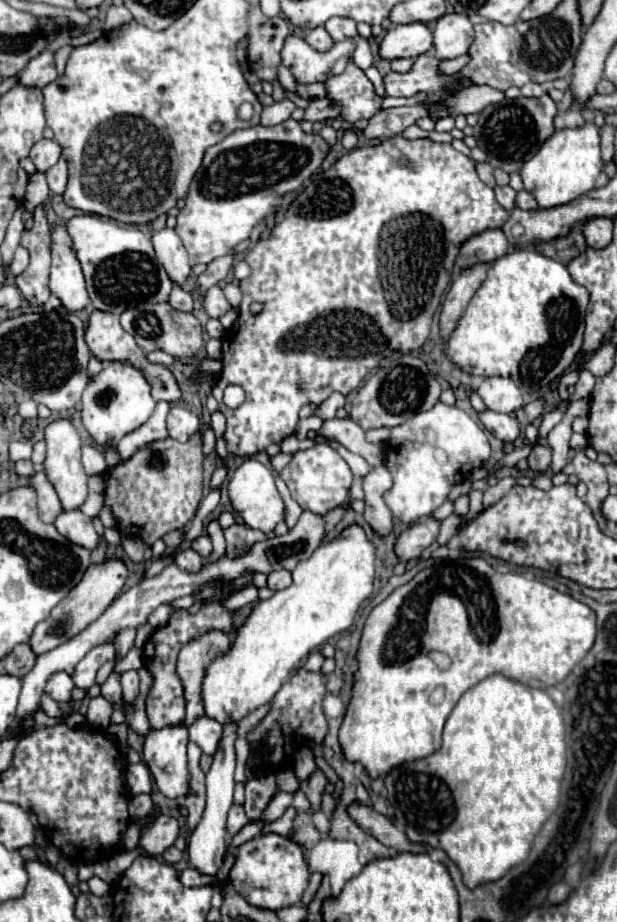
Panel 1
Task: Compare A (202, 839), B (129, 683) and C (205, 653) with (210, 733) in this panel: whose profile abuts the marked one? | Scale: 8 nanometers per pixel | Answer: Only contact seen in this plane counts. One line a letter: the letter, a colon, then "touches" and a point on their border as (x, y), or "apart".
A: touches (219, 740)
B: apart
C: touches (194, 719)

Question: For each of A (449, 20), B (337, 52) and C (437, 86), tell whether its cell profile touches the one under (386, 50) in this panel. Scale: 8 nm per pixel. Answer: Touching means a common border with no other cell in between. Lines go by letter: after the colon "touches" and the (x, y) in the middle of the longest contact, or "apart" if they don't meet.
A: touches (433, 38)
B: apart
C: touches (423, 53)

